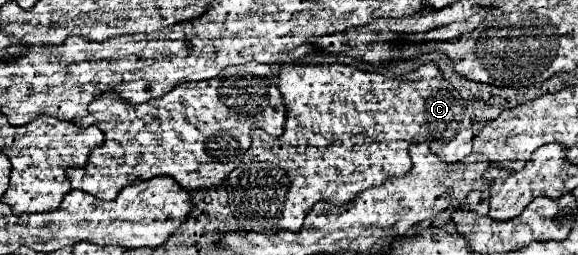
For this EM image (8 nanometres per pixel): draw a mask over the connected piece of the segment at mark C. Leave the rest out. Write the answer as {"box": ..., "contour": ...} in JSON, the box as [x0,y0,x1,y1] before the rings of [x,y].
{"box":[226,61,474,231],"contour":[[[434,61],[420,65],[408,75],[408,79],[390,79],[386,75],[360,71],[342,63],[282,63],[278,89],[288,111],[284,135],[274,143],[252,141],[252,147],[244,153],[240,167],[230,171],[226,181],[230,211],[238,219],[242,231],[300,231],[306,213],[316,201],[324,199],[336,205],[348,203],[360,191],[380,185],[386,177],[402,177],[406,171],[410,171],[410,143],[442,141],[440,155],[446,163],[462,161],[472,151],[474,127],[470,115],[466,113],[466,101],[452,87],[452,83],[442,77]]]}

